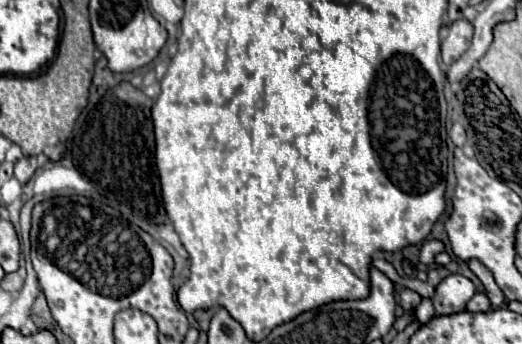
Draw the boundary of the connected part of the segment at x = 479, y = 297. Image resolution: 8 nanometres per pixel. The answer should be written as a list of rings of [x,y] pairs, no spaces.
[[[476,293],[470,301],[468,301],[468,305],[466,305],[466,309],[468,311],[488,311],[492,305],[490,305],[490,299],[486,297],[486,293]]]

